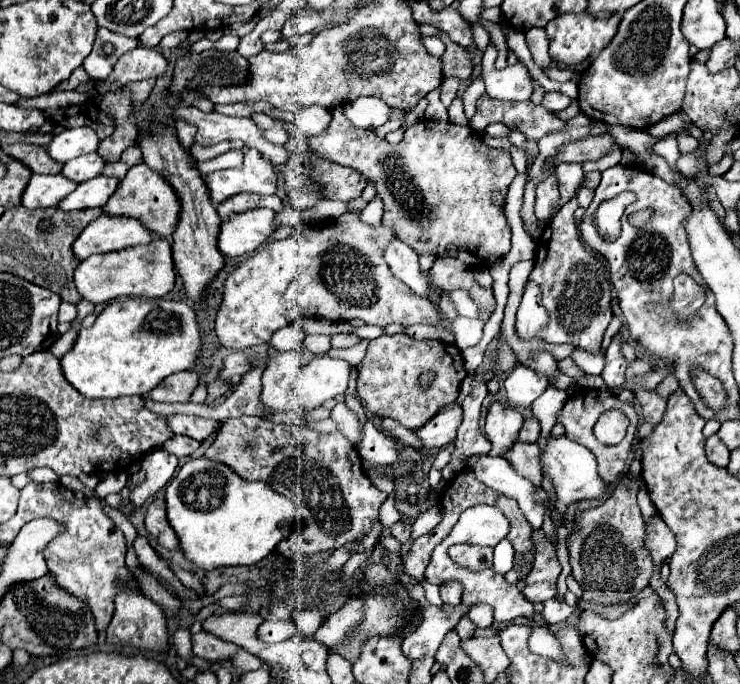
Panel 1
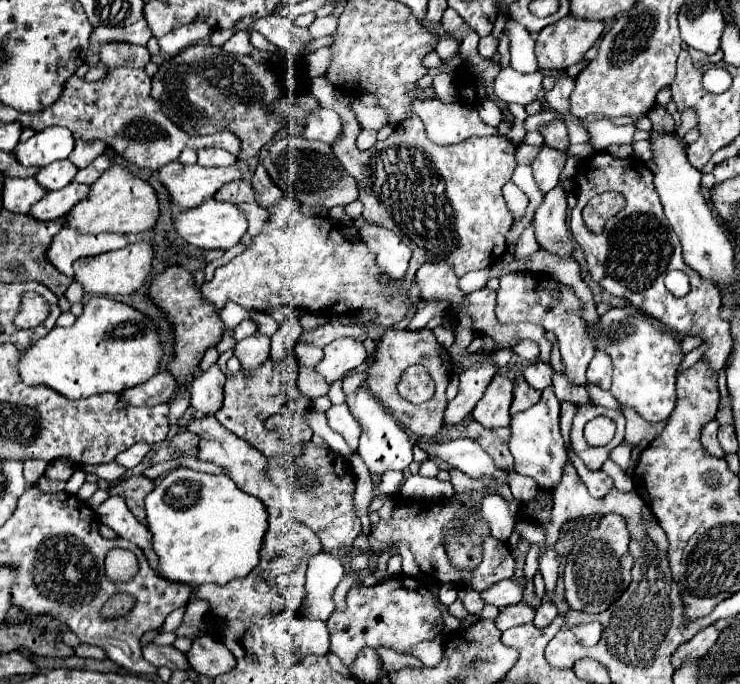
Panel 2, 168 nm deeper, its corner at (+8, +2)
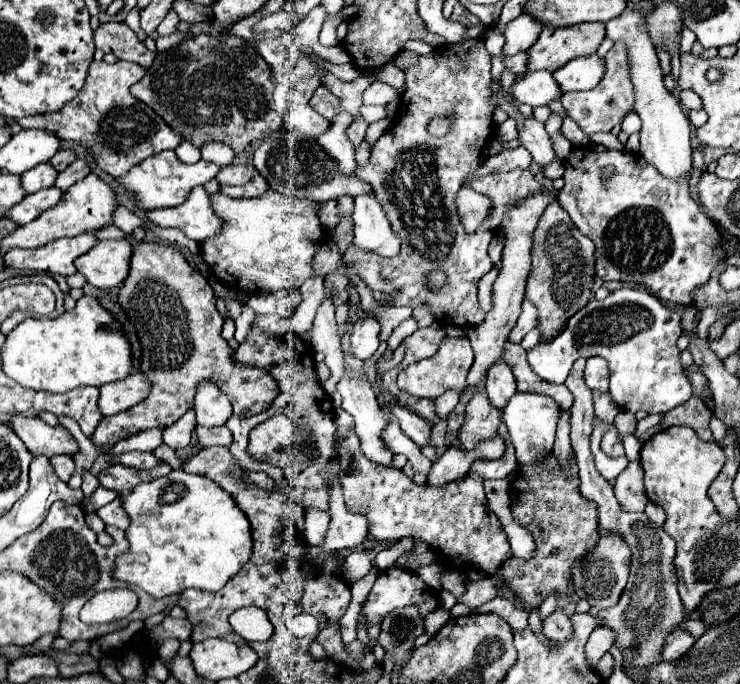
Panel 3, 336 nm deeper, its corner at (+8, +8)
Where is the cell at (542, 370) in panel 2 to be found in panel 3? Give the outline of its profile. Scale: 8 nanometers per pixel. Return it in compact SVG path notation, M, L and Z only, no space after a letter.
M626 284L604 300L590 300L568 320L562 334L528 352L528 364L542 380L562 384L578 358L602 356L608 360L612 374L609 394L620 408L634 414L638 410L650 414L668 412L692 396L692 386L682 372L676 346L680 334L680 314L676 310L664 306L652 292Z

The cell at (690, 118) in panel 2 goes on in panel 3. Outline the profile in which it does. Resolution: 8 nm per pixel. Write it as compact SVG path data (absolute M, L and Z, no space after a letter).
M690 90L680 92L680 104L684 106L684 110L700 110L702 108L702 100Z

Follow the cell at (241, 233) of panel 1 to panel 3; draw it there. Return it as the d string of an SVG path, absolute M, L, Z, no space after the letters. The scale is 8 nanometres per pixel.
M194 186L192 194L184 204L174 208L148 210L148 220L156 226L174 226L180 228L190 240L202 242L220 232L222 220L210 208L208 192L202 186Z

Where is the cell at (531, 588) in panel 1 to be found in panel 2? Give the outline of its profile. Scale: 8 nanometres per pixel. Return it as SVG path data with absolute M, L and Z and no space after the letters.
M502 580L500 584L494 584L486 592L482 592L482 598L486 604L494 604L496 608L512 606L522 602L524 598L524 586L516 584L514 580Z

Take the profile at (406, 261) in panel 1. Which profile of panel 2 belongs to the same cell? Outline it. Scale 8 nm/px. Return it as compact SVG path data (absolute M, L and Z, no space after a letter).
M366 224L362 228L362 242L376 254L378 266L388 272L390 278L400 280L408 270L412 250L392 232L382 226Z

